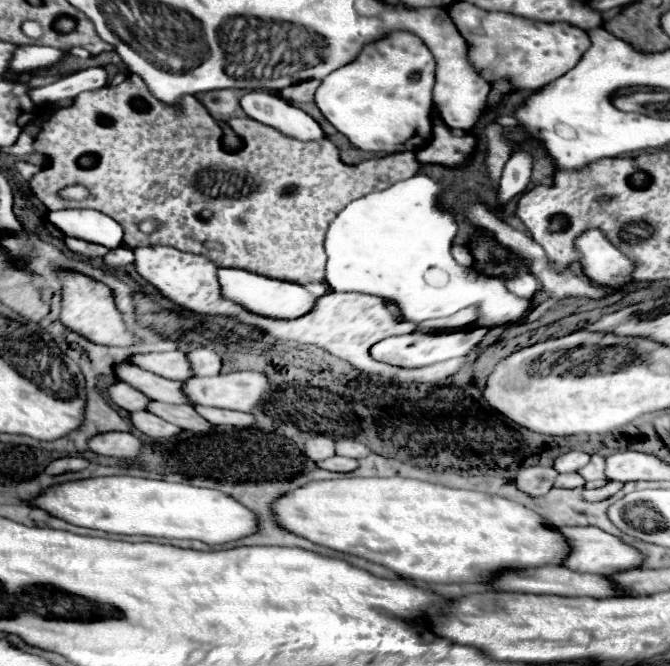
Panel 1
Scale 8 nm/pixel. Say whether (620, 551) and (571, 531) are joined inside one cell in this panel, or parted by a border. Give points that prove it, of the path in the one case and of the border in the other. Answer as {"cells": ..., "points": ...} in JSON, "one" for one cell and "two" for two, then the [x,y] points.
{"cells":"one","points":[[609,541]]}

